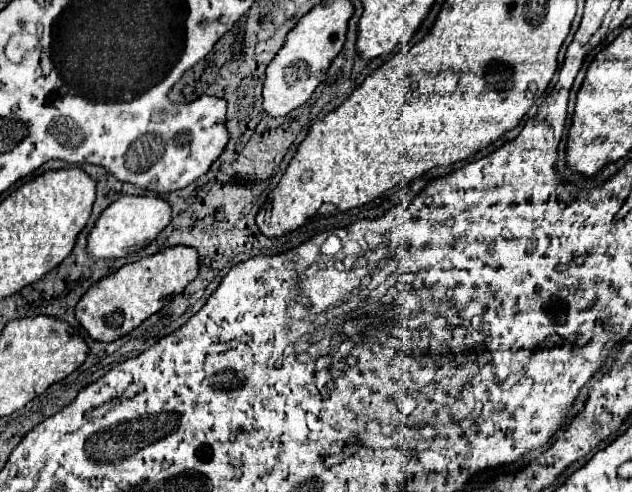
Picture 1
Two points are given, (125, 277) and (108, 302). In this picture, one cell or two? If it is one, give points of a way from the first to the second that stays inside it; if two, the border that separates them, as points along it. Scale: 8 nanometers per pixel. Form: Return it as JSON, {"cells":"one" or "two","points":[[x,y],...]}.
{"cells":"one","points":[[122,292]]}

